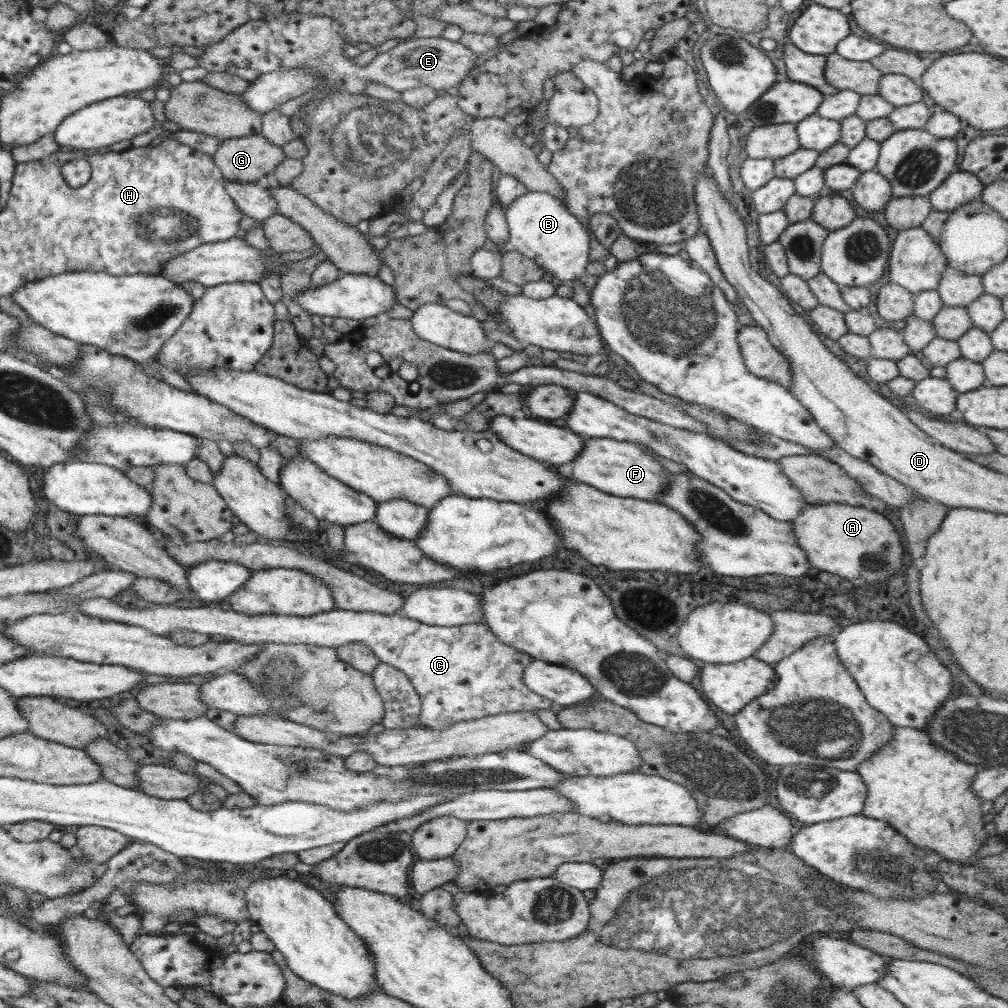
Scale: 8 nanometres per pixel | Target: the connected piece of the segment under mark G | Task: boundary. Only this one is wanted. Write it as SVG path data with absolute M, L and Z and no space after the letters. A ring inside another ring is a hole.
M261 134L248 135L240 138L227 138L219 143L217 151L212 155L216 166L223 178L238 183L258 183L268 173L275 171L276 167L285 159L283 148L268 142Z

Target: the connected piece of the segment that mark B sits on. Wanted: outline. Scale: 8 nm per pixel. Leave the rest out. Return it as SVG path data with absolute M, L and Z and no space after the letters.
M529 191L517 197L504 209L509 226L509 249L520 252L539 264L544 272L572 285L587 276L590 238L581 220L574 217L554 196L544 192Z

